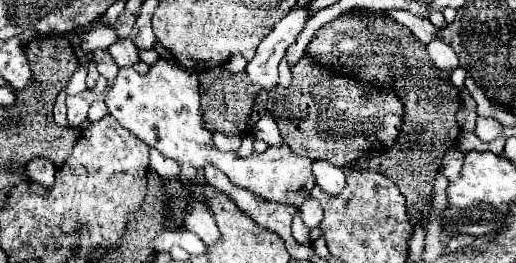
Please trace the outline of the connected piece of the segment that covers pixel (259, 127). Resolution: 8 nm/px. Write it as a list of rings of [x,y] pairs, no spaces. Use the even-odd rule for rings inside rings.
[[[261,116],[253,126],[253,134],[257,140],[263,140],[267,144],[281,144],[281,134],[273,116]]]

